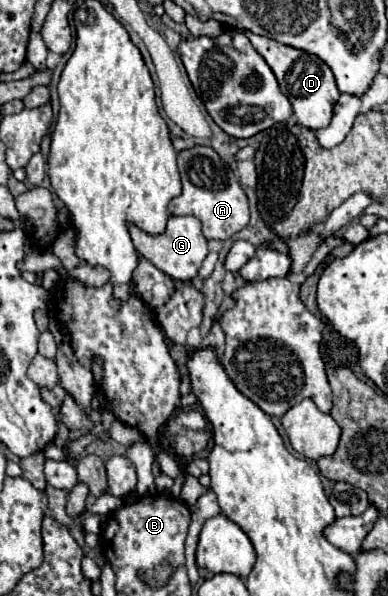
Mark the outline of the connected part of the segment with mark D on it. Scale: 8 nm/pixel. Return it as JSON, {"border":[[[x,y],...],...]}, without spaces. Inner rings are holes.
{"border":[[[242,31],[242,33],[252,41],[254,49],[264,57],[264,61],[274,71],[282,93],[292,103],[292,109],[294,109],[298,123],[302,127],[308,127],[308,129],[328,127],[328,123],[332,121],[332,107],[334,107],[336,99],[340,97],[340,91],[336,87],[336,81],[334,81],[330,67],[312,53],[300,51],[296,47],[288,47],[284,43],[276,43],[274,39],[268,39],[262,35],[252,35],[252,31]]]}

